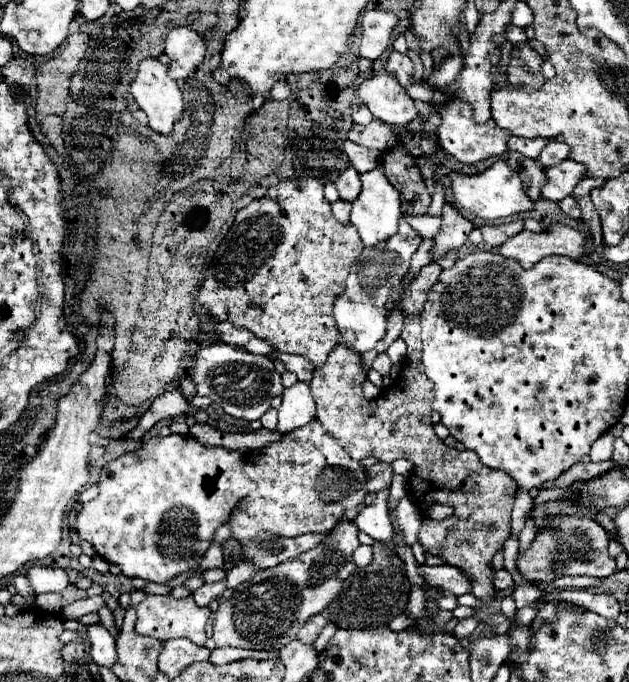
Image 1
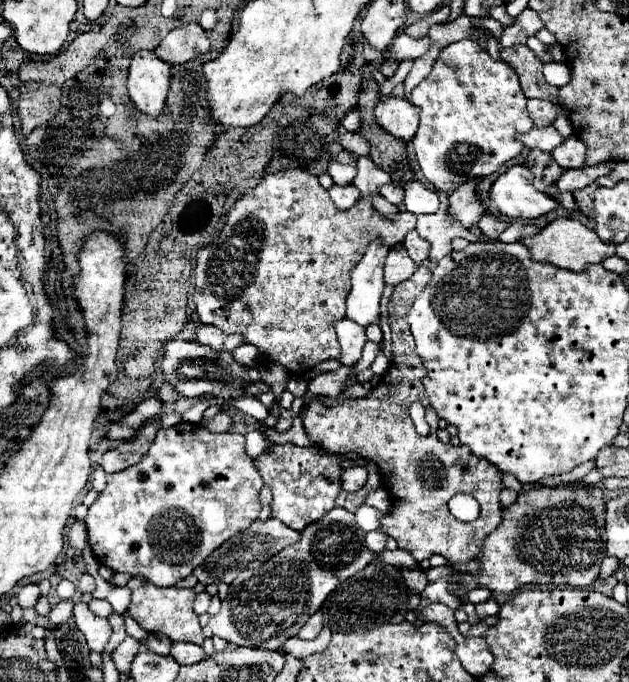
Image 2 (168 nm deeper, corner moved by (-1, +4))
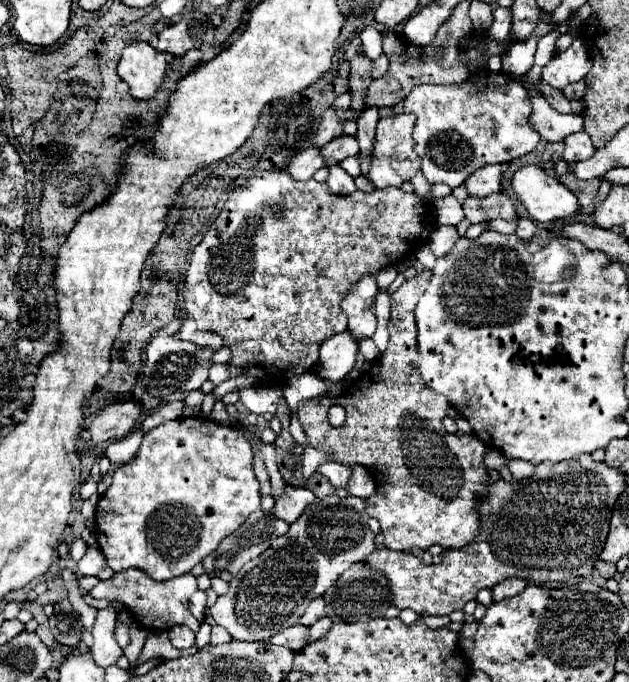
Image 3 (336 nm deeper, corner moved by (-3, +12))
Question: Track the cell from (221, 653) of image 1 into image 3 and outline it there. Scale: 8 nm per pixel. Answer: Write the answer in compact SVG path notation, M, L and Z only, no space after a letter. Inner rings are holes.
M172 626L168 630L168 636L172 646L178 650L188 650L194 646L194 632L188 626Z

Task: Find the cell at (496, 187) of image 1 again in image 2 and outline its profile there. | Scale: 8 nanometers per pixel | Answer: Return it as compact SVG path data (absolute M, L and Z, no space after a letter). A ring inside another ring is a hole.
M510 166L502 176L498 176L488 192L498 214L532 220L552 212L558 202L552 196L538 192L532 180L534 176L526 166Z

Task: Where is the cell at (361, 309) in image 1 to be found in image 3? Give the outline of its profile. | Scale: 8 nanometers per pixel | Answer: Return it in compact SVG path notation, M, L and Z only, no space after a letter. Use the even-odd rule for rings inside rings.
M348 332L328 338L320 346L320 356L314 366L316 376L324 382L340 382L356 366L356 352L358 342L352 340Z

